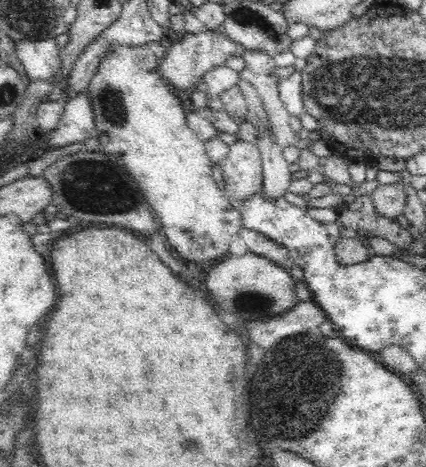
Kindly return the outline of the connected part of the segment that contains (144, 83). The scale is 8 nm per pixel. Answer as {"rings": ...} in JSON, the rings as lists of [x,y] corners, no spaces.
{"rings":[[[163,39],[163,41],[155,41],[138,47],[132,47],[131,45],[114,45],[114,49],[112,49],[112,51],[108,49],[108,53],[102,57],[102,61],[100,61],[100,65],[98,65],[98,69],[96,69],[96,73],[94,73],[94,77],[92,77],[91,81],[88,83],[86,90],[88,90],[90,102],[92,102],[92,111],[94,112],[96,129],[99,133],[101,150],[113,159],[116,159],[116,161],[128,171],[128,174],[132,176],[136,183],[138,183],[150,207],[152,216],[156,218],[158,222],[161,222],[160,231],[167,237],[168,243],[170,243],[172,249],[175,249],[175,252],[179,254],[179,257],[182,260],[208,267],[229,255],[228,249],[230,249],[230,243],[232,243],[233,238],[238,237],[239,231],[243,227],[243,216],[241,215],[241,209],[236,208],[226,198],[224,191],[217,186],[216,181],[213,179],[213,164],[205,151],[205,143],[198,139],[194,132],[188,127],[182,101],[173,94],[172,87],[165,81],[162,81],[161,75],[159,74],[159,65],[166,53],[165,48],[167,43],[168,39]]]}

